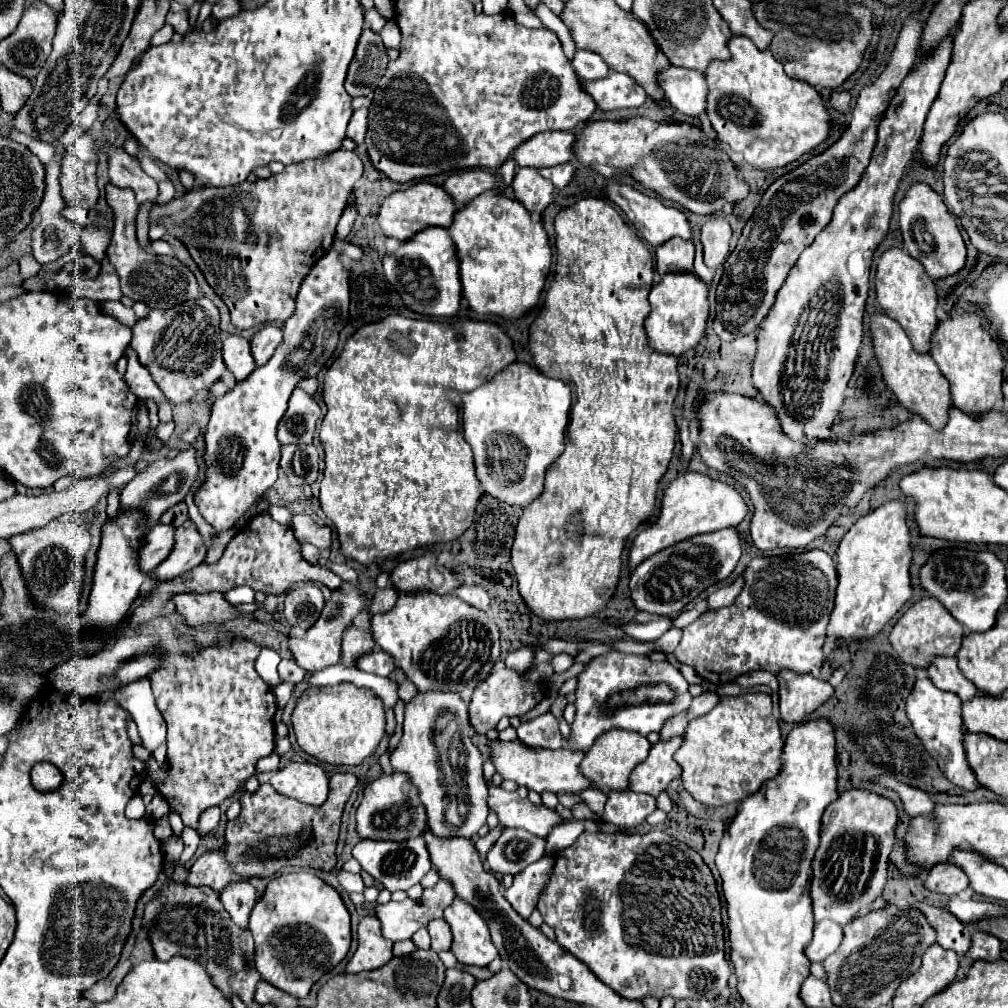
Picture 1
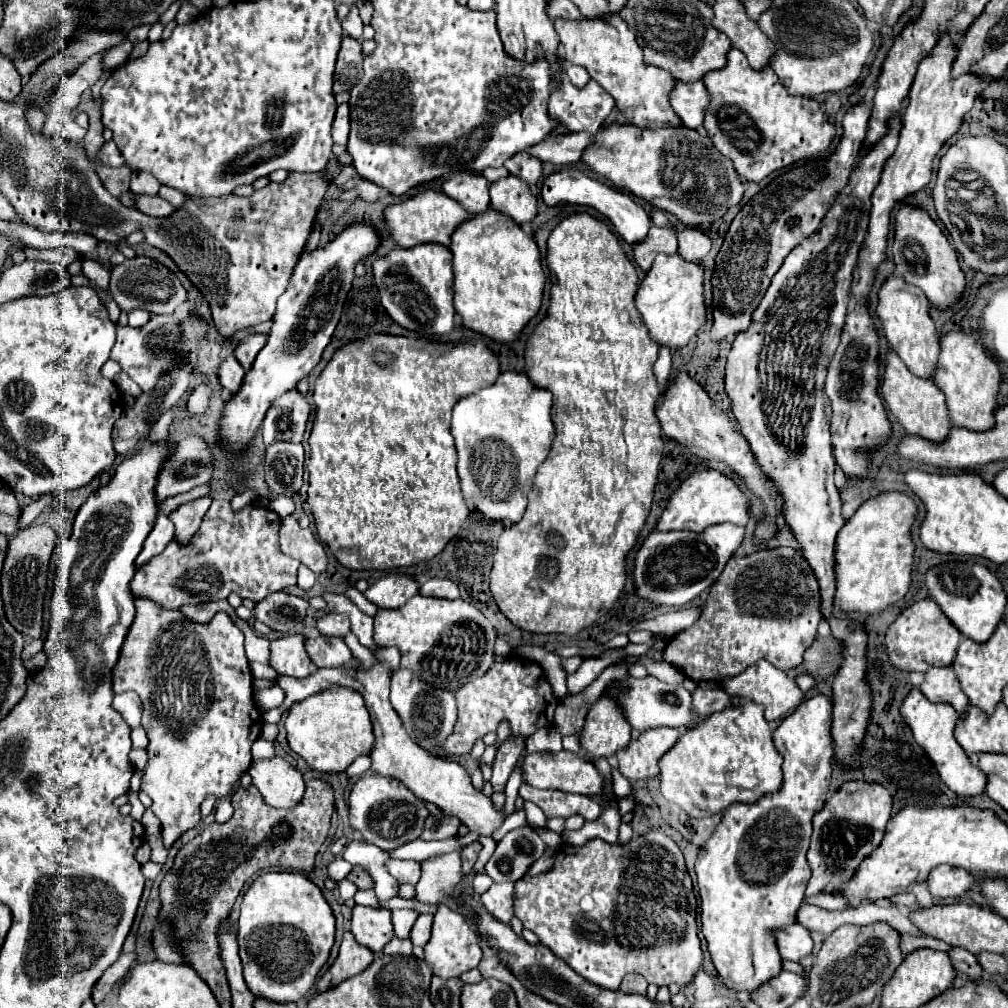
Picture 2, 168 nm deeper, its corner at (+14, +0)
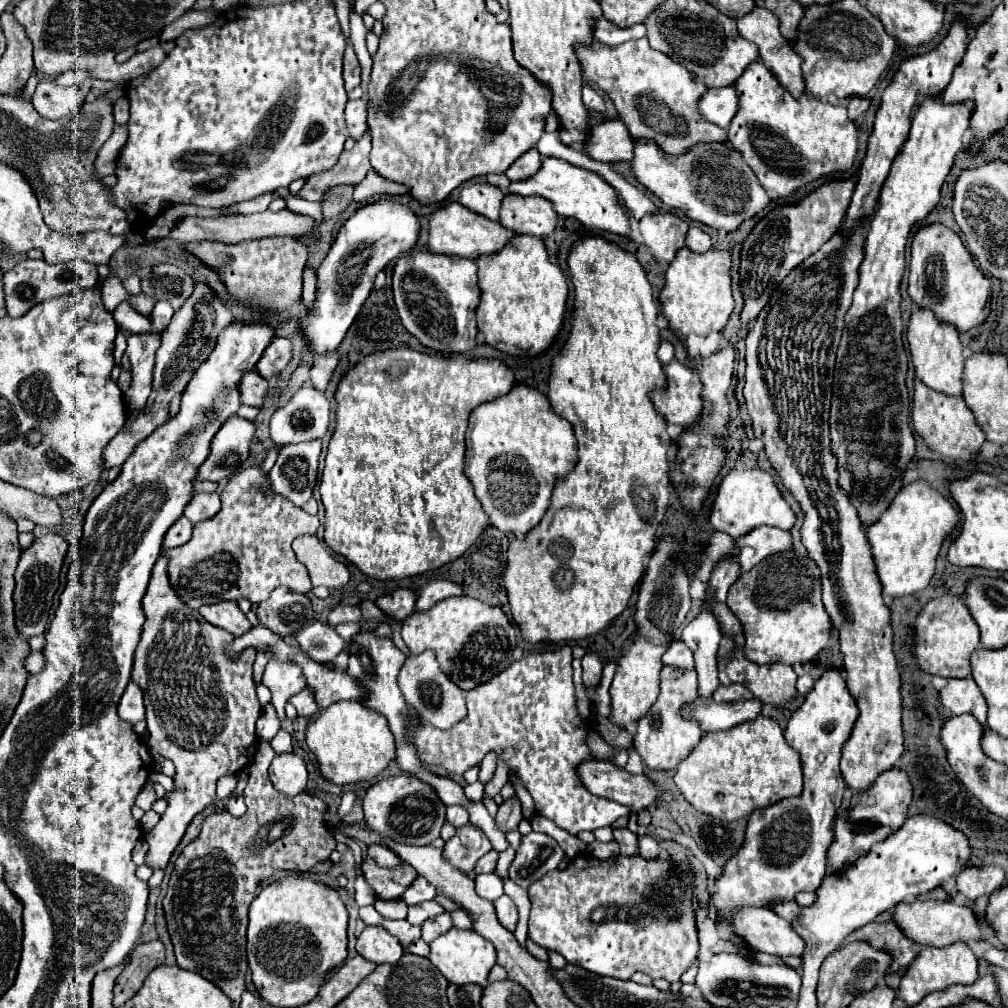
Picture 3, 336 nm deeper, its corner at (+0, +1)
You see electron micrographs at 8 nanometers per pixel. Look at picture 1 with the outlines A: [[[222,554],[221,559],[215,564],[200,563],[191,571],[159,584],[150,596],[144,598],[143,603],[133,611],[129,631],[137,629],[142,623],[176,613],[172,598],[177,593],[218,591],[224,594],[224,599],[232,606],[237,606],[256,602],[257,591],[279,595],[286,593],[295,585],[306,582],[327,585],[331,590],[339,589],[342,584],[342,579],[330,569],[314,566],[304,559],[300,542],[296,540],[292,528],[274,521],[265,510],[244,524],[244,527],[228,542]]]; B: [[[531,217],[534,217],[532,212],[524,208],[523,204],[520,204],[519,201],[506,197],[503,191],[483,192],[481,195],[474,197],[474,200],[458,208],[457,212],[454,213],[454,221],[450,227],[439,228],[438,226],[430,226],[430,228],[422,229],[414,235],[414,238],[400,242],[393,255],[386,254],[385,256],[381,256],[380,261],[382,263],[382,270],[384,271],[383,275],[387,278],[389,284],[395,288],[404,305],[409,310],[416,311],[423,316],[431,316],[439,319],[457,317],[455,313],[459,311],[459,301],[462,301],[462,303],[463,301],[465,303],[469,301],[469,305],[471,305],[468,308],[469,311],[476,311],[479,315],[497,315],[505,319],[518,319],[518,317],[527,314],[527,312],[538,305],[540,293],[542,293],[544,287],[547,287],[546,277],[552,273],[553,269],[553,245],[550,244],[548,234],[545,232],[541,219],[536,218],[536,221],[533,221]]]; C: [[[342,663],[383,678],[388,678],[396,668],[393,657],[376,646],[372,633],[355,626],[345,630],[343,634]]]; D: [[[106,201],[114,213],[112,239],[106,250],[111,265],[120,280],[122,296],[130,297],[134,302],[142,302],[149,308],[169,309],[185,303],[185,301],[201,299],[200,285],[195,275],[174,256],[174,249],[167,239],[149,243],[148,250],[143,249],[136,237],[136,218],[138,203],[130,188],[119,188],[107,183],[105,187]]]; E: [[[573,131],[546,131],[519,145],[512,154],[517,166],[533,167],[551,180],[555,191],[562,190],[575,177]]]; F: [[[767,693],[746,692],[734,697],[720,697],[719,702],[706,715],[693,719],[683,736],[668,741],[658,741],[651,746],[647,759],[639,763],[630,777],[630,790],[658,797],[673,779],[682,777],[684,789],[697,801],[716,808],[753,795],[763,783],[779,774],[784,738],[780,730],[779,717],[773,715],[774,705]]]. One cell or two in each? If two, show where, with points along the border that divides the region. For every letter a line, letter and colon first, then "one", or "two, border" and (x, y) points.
A: two, border (255, 592), (247, 585), (240, 585), (223, 593)
B: two, border (447, 228), (446, 231), (454, 243), (458, 260), (461, 295), (464, 300)
C: two, border (376, 646), (355, 663), (356, 667)
D: two, border (148, 249), (156, 254), (174, 256)
E: two, border (570, 162), (543, 166), (538, 170)
F: two, border (682, 736), (680, 745), (673, 755), (674, 760), (681, 769), (682, 776)

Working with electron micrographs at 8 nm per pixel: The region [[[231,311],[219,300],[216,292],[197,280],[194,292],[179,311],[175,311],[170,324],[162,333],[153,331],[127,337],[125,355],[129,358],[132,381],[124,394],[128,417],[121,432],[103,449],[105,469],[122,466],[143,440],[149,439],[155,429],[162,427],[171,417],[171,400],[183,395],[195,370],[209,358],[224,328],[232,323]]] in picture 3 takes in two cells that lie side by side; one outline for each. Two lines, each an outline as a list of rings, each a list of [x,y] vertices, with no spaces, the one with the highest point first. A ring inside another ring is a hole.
[[[197,280],[194,292],[179,311],[175,311],[170,324],[162,332],[161,345],[156,352],[152,392],[141,409],[130,409],[121,432],[103,449],[105,469],[122,466],[143,440],[149,439],[155,429],[162,427],[171,417],[171,400],[183,395],[187,383],[195,370],[209,358],[217,345],[217,339],[224,328],[232,323],[231,311],[219,300],[216,292],[204,282]]]
[[[153,331],[127,337],[125,355],[129,358],[132,381],[124,394],[126,407],[141,409],[152,392],[155,357],[161,345],[162,333]]]

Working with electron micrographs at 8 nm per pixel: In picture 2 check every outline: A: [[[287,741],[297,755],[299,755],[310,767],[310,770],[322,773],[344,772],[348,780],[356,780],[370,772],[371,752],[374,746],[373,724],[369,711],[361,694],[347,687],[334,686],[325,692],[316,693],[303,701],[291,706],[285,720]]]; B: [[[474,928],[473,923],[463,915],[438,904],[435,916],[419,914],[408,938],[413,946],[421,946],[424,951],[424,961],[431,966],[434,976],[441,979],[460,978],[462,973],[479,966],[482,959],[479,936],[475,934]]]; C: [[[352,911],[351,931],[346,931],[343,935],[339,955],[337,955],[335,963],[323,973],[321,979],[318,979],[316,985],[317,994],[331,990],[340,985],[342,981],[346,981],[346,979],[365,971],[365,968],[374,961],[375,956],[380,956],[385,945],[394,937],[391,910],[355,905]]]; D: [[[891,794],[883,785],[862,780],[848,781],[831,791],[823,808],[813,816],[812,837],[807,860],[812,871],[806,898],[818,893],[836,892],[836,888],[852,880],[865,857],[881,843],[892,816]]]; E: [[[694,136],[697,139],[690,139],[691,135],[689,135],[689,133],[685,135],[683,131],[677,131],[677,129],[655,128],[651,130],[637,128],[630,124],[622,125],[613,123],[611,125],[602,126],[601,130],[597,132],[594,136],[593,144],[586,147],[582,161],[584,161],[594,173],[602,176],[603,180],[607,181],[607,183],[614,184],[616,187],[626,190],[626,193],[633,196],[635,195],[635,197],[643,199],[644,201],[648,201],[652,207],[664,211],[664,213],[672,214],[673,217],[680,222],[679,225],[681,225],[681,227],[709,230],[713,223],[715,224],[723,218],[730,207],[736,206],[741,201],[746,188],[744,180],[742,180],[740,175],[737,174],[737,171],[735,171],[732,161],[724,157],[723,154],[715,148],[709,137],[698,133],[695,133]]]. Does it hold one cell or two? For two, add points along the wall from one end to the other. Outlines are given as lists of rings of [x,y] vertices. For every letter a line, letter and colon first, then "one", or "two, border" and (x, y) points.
A: two, border (369, 754), (358, 756), (343, 771)
B: two, border (434, 916), (428, 941), (421, 947)
C: two, border (351, 932), (352, 936), (362, 946), (369, 948), (376, 955)
D: one
E: one

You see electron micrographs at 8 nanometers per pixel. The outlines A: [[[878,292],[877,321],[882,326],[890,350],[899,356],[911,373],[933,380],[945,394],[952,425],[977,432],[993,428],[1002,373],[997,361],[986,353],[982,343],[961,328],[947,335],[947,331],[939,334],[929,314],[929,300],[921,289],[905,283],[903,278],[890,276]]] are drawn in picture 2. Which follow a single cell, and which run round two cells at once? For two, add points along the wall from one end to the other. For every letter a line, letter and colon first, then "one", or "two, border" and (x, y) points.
A: two, border (941, 334), (939, 336), (938, 359), (932, 379)

